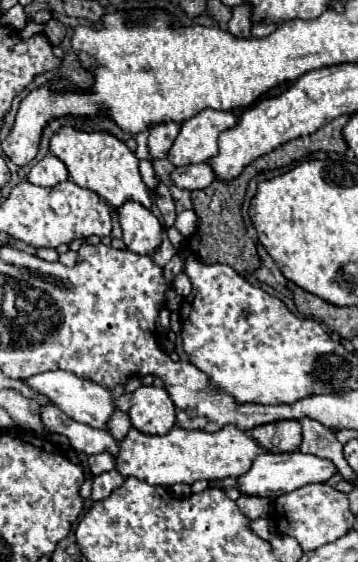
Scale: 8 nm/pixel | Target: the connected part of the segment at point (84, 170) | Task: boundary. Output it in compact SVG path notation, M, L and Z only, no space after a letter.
M63 126L59 134L51 136L49 150L53 156L63 160L71 180L77 186L87 186L89 190L97 192L113 208L119 208L125 200L137 200L143 206L151 208L151 198L147 194L147 186L143 184L137 166L139 160L117 136L109 132L87 132L75 126Z

